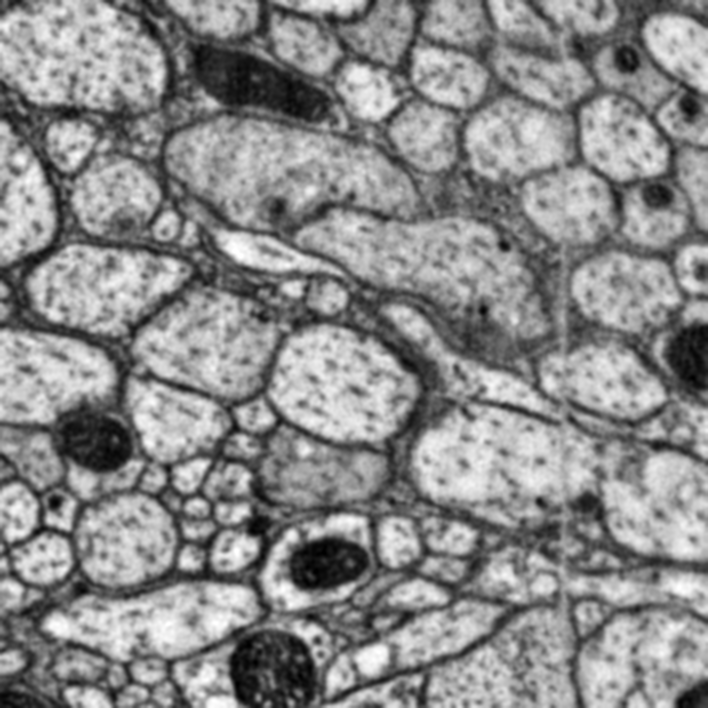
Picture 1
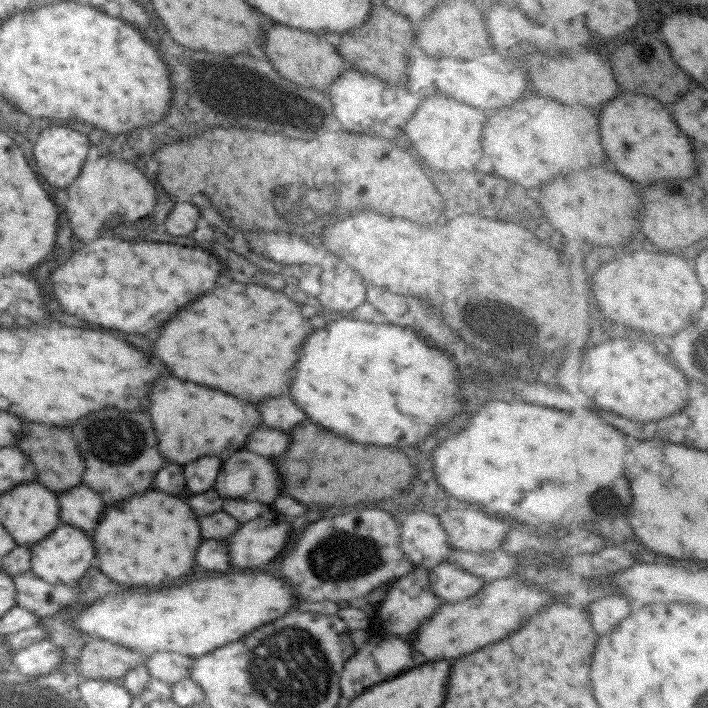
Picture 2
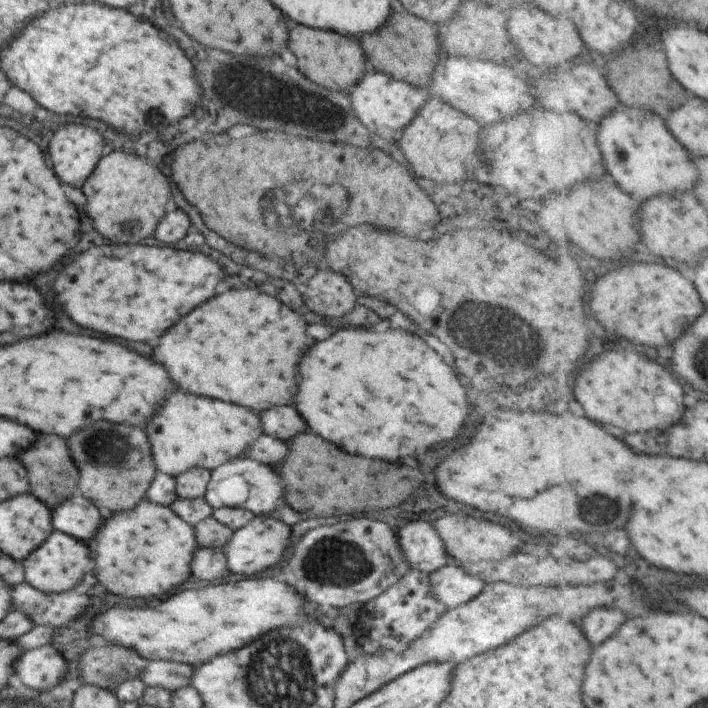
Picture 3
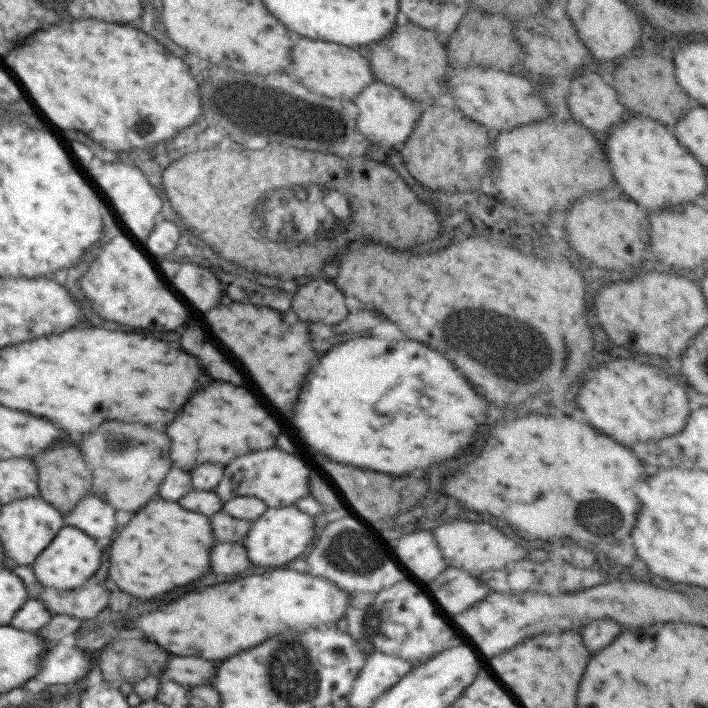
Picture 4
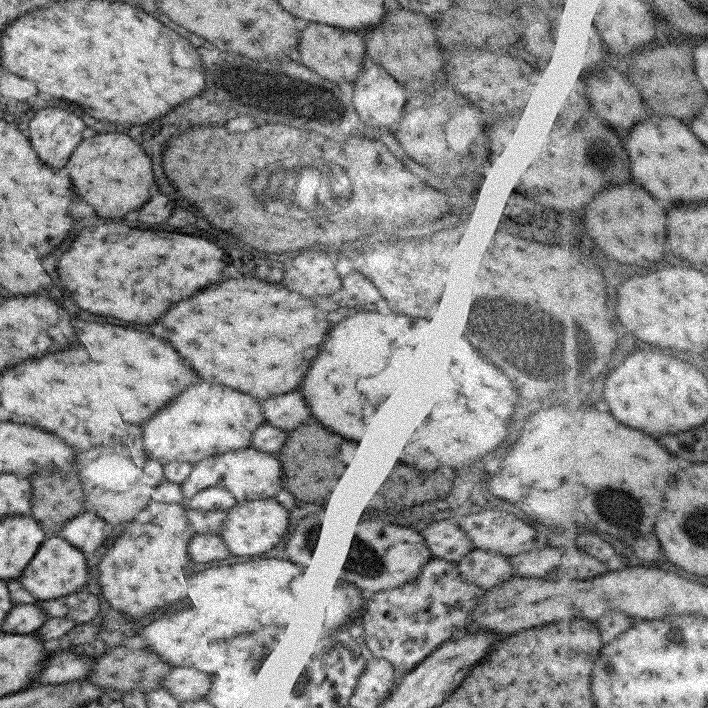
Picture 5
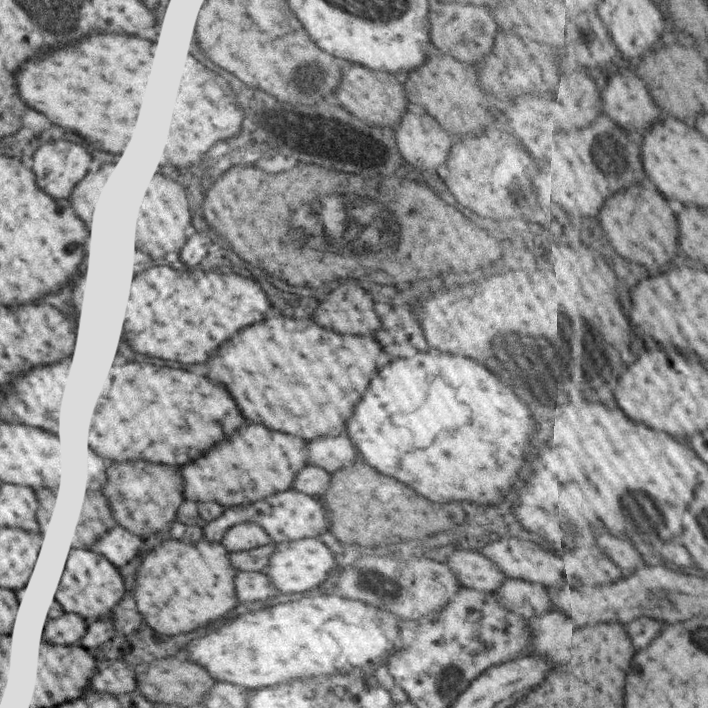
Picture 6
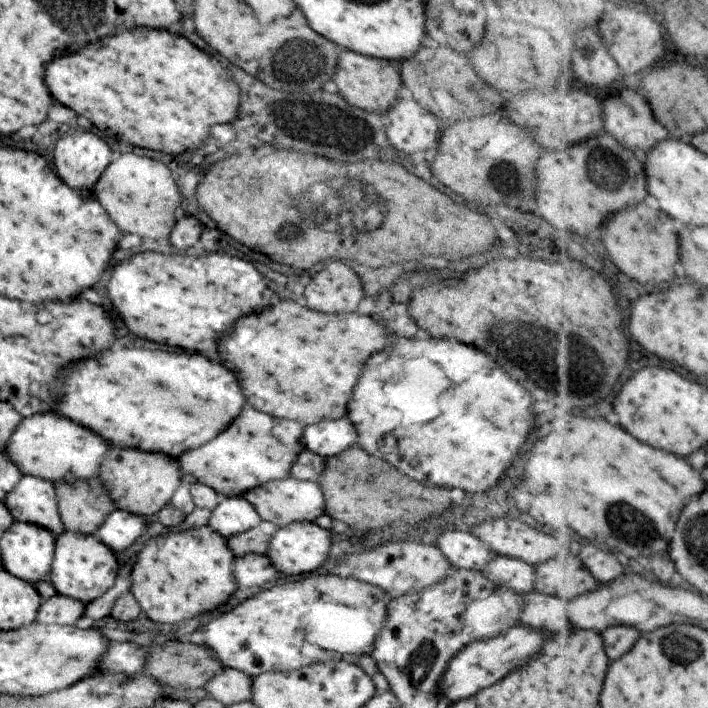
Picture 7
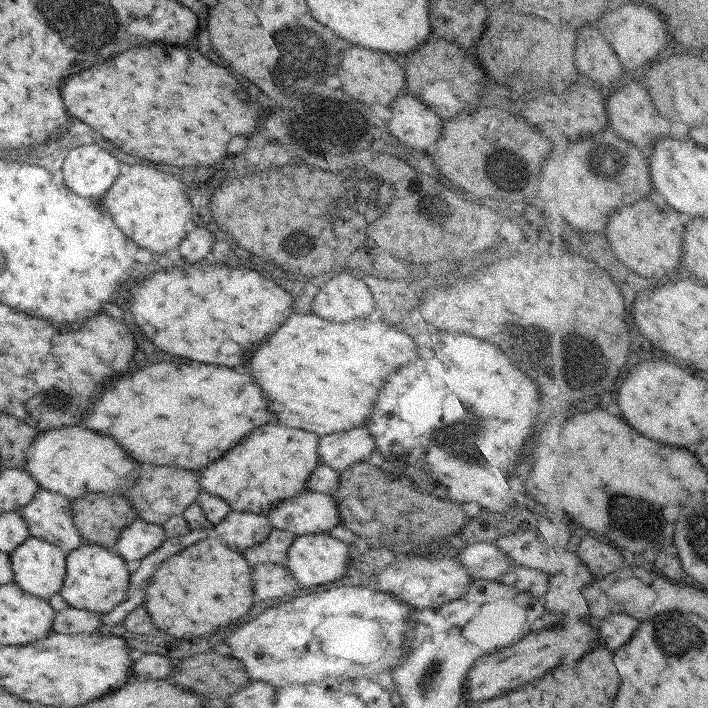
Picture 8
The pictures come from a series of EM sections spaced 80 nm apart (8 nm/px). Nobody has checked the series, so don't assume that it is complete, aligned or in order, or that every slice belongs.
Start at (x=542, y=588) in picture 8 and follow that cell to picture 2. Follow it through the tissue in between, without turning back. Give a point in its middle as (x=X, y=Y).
(x=451, y=584)

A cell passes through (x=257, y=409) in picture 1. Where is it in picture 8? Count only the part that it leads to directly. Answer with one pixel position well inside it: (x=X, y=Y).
(x=340, y=453)

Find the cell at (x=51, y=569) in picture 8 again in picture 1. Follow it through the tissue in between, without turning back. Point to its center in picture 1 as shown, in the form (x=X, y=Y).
(x=12, y=511)

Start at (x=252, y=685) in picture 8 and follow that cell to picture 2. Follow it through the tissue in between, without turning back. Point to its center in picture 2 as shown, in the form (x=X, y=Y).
(x=170, y=667)

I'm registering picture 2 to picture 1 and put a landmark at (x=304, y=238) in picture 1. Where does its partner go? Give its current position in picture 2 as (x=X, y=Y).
(x=316, y=232)

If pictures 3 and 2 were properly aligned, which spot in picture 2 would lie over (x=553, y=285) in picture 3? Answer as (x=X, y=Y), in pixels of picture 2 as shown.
(x=565, y=279)

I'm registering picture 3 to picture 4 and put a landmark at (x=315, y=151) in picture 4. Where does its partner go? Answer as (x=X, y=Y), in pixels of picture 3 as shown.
(x=324, y=144)

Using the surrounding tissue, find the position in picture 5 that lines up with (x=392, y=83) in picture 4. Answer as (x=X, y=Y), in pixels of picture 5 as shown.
(x=378, y=60)

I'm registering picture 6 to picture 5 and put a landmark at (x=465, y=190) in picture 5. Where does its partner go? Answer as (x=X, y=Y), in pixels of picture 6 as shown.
(x=502, y=228)

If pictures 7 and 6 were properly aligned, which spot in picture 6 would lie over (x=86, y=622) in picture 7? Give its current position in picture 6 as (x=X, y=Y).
(x=98, y=640)

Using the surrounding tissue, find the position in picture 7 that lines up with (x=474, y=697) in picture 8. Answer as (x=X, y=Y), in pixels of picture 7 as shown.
(x=468, y=686)

